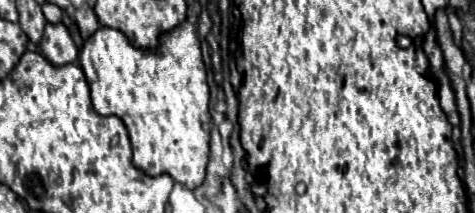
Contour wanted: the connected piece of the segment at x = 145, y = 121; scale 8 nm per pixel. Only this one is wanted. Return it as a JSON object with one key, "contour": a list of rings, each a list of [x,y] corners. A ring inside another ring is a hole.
{"contour":[[[191,16],[175,30],[161,36],[159,50],[137,50],[127,38],[113,28],[99,28],[81,50],[79,64],[91,86],[93,108],[101,116],[119,116],[127,126],[133,146],[133,166],[147,176],[169,174],[177,184],[187,190],[195,190],[205,180],[205,168],[209,162],[209,140],[211,134],[203,126],[211,122],[209,114],[209,84],[207,72],[203,72],[201,50]]]}

